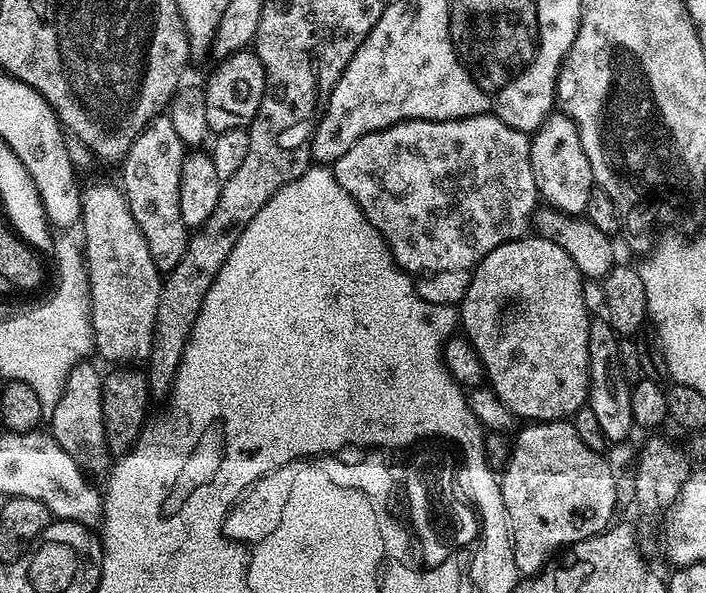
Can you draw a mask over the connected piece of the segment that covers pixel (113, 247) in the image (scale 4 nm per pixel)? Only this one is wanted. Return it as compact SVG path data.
M100 184L97 188L92 188L89 192L85 191L83 193L83 215L82 215L82 227L84 226L84 240L82 239L82 251L86 257L86 267L88 270L88 297L92 299L92 334L94 337L94 348L97 353L101 352L108 360L120 360L116 362L122 362L124 358L136 355L138 352L141 354L147 353L152 347L152 334L156 326L156 311L158 310L158 298L160 297L160 285L162 283L162 273L159 272L154 266L154 262L150 258L150 250L146 246L146 238L142 238L142 230L138 230L138 222L134 222L134 218L130 214L128 209L128 201L124 199L123 191L119 187L111 188L108 184Z

